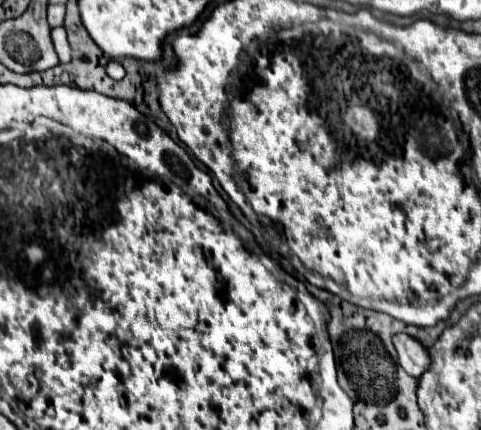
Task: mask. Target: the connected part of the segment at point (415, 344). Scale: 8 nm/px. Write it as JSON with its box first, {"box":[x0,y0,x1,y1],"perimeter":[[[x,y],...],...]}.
{"box":[394,333,430,377],"perimeter":[[[398,333],[394,335],[394,347],[400,355],[400,365],[408,375],[420,377],[424,371],[428,371],[430,355],[420,341],[406,333]]]}

